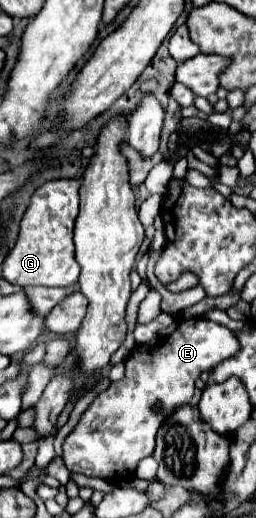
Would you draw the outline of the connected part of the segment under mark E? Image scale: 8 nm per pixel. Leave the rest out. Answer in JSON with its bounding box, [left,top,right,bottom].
[62,319,238,481]

